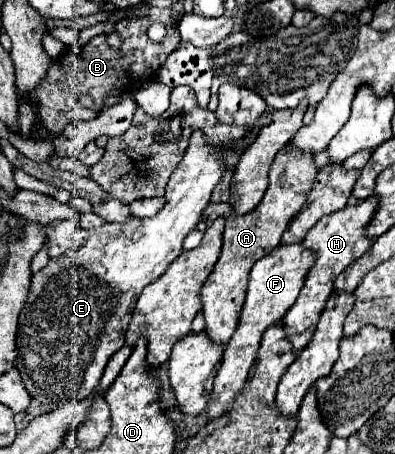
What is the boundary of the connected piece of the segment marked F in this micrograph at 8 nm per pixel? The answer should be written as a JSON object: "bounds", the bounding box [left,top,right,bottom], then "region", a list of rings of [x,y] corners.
{"bounds":[207,245,313,419],"region":[[[289,245],[289,249],[273,249],[269,255],[261,257],[259,261],[255,261],[251,273],[249,273],[249,287],[247,287],[247,297],[239,315],[239,323],[237,329],[233,333],[233,337],[229,339],[229,343],[225,345],[223,357],[217,365],[217,373],[213,379],[213,391],[211,397],[207,401],[207,419],[219,419],[225,415],[225,411],[231,407],[233,397],[243,389],[249,369],[257,357],[257,349],[259,349],[259,341],[265,333],[267,327],[275,325],[277,321],[281,321],[281,317],[285,315],[285,311],[295,303],[299,289],[303,287],[303,279],[309,271],[309,267],[313,265],[313,253],[307,251],[301,245]]]}

